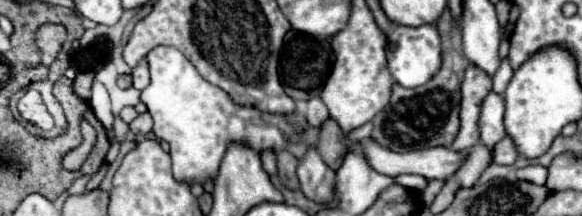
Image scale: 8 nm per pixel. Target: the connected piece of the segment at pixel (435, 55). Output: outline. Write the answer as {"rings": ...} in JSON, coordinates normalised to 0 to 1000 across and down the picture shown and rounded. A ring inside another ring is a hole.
{"rings":[[[679,111],[665,167],[665,306],[672,352],[696,407],[730,389],[758,315],[758,167],[744,111],[716,130]]]}

